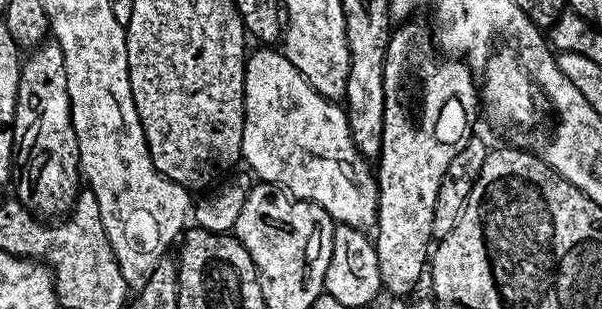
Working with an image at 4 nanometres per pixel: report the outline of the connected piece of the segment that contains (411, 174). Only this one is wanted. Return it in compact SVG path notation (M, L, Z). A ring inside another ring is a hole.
M408 20L406 23L408 25L403 25L394 30L391 34L391 42L389 43L389 47L387 48L387 54L385 55L385 123L383 124L383 152L381 156L378 158L377 164L379 164L379 169L377 165L377 180L379 182L379 220L377 222L377 230L379 229L379 234L374 234L373 240L375 243L375 250L377 251L377 259L379 260L379 266L381 267L381 279L383 280L383 289L386 290L386 292L391 293L407 293L410 291L411 288L414 287L415 284L418 283L419 280L424 280L425 277L425 270L428 268L429 265L429 250L432 248L433 245L433 238L431 236L431 232L433 231L433 211L437 207L437 191L441 187L441 179L445 175L445 171L449 171L449 163L453 163L453 158L461 152L461 147L465 147L465 143L469 143L471 141L471 138L473 136L473 130L471 128L475 125L475 112L478 111L478 109L481 109L481 93L480 90L477 88L477 81L474 81L473 78L471 78L471 69L472 66L468 64L466 60L463 61L438 61L437 58L435 58L435 49L437 50L436 42L433 40L432 34L431 37L429 34L426 33L425 30L422 29L421 26L418 25L417 22Z

